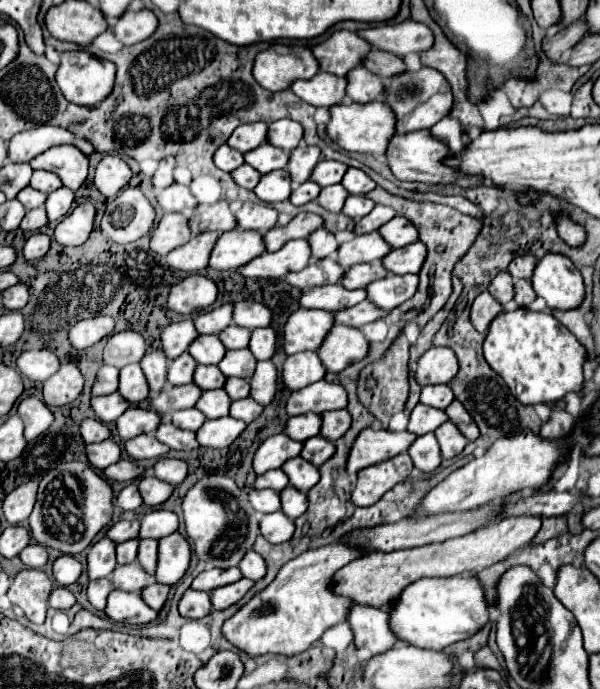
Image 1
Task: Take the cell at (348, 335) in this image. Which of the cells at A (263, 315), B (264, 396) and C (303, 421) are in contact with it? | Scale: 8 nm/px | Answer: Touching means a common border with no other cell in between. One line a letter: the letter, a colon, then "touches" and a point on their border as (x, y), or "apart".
A: apart
B: apart
C: apart

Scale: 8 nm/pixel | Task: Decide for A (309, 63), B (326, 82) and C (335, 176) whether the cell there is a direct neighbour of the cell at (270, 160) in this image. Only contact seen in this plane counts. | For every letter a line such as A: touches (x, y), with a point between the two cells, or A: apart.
A: apart
B: apart
C: apart

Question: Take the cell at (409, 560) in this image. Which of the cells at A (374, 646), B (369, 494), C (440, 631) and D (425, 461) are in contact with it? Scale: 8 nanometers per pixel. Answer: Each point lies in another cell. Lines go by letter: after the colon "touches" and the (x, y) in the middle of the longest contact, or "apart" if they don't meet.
A: touches (372, 605)
B: apart
C: touches (430, 577)
D: apart

